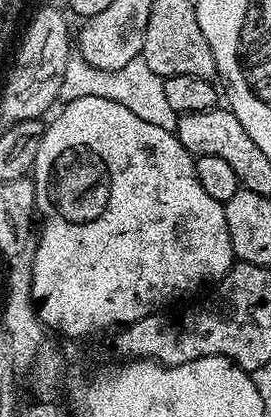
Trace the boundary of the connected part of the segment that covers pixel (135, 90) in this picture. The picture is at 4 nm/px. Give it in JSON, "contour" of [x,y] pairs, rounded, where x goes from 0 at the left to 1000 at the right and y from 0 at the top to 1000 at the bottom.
{"contour":[[[280,132],[262,139],[244,161],[244,180],[229,199],[221,242],[247,247],[292,233],[358,233],[406,237],[421,247],[450,247],[450,257],[494,266],[509,285],[539,285],[539,295],[568,295],[568,305],[646,312],[657,273],[613,237],[605,187],[568,180],[554,161],[539,161],[528,134],[498,137],[465,161],[435,170],[391,170],[317,151],[306,137]]]}

